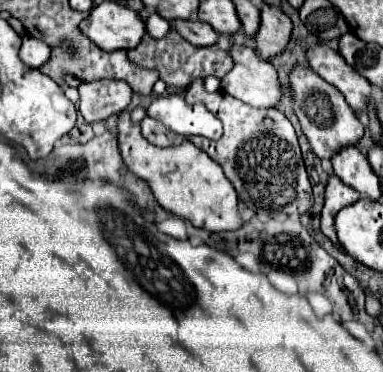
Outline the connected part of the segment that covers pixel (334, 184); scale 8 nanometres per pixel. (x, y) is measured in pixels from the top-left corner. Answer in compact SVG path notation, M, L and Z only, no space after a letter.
M329 167L325 171L329 177L327 177L327 185L325 185L325 205L321 211L321 231L337 245L337 237L333 233L333 219L343 207L357 201L359 193L347 185L343 185L343 181L339 177L335 177Z

